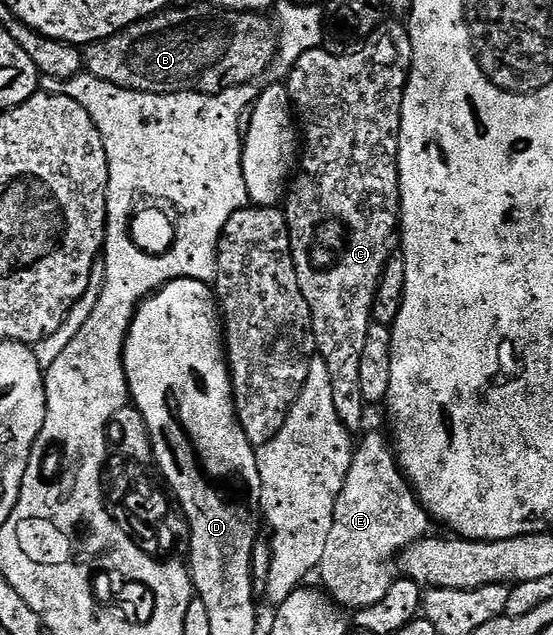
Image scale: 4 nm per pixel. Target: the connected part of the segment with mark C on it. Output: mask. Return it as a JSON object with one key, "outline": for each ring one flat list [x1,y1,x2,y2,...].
{"outline":[[385,20,380,23,380,27,369,36,369,38,363,39,349,54,331,54,328,48,321,48,319,50,311,50,306,52,306,56,298,56,298,60,294,64,294,68,288,73,286,79,286,85,288,87,288,94,292,97,294,103,294,114,298,119,299,125,302,127,302,146,308,151,303,151,302,157,299,159,299,169,304,169,304,174,297,173,295,177,291,179,290,185,286,190,286,213,288,216,288,232,292,236,292,259,296,265,296,271,298,272,298,288,302,288,302,296,306,296,306,304,310,304,310,312,312,313,312,331,316,337,316,354,324,359,326,368,330,368,330,384,334,388,334,408,338,412,338,416,343,420,344,427,350,432,357,432,356,430,363,431,364,426,364,409,366,409,366,403,362,396,362,348,366,348,366,332,372,326,372,305,376,299,376,293,378,292,378,284,380,278,384,274,386,264,392,257,397,253,400,244,400,169,398,168,398,148,400,147,400,117,402,116,402,100,404,99,404,89,408,83,408,74,412,70,412,41,408,35,408,27,403,21,400,20]]}

